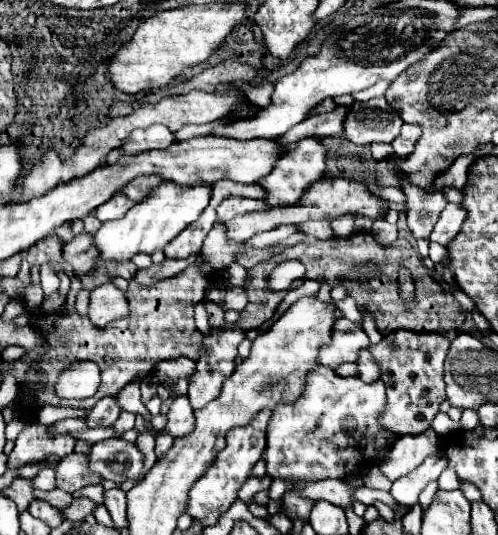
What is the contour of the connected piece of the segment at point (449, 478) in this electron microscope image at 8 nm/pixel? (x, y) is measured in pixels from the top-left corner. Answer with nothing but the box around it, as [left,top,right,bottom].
[439,469,461,489]

